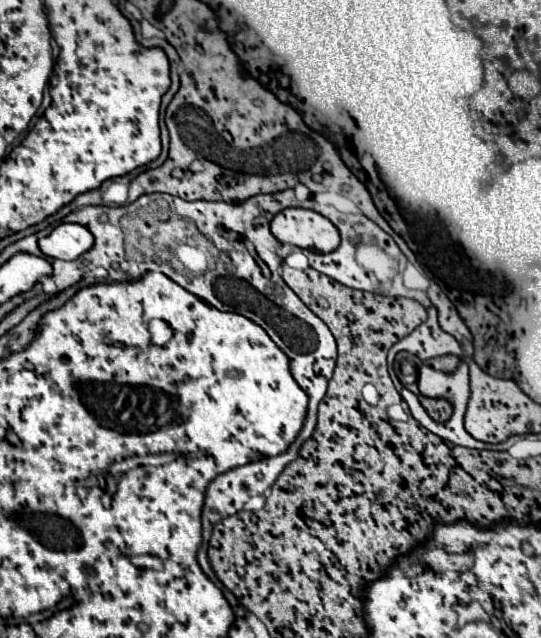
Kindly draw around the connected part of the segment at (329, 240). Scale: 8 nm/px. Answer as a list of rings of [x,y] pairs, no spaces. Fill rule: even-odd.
[[[301,207],[279,211],[271,221],[271,233],[281,243],[291,243],[321,253],[335,251],[341,241],[339,229],[327,217],[313,209]]]

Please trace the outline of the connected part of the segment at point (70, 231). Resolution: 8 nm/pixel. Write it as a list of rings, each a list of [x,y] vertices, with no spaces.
[[[61,223],[47,237],[39,239],[39,249],[43,255],[63,261],[73,261],[89,251],[95,243],[93,233],[79,223]]]

